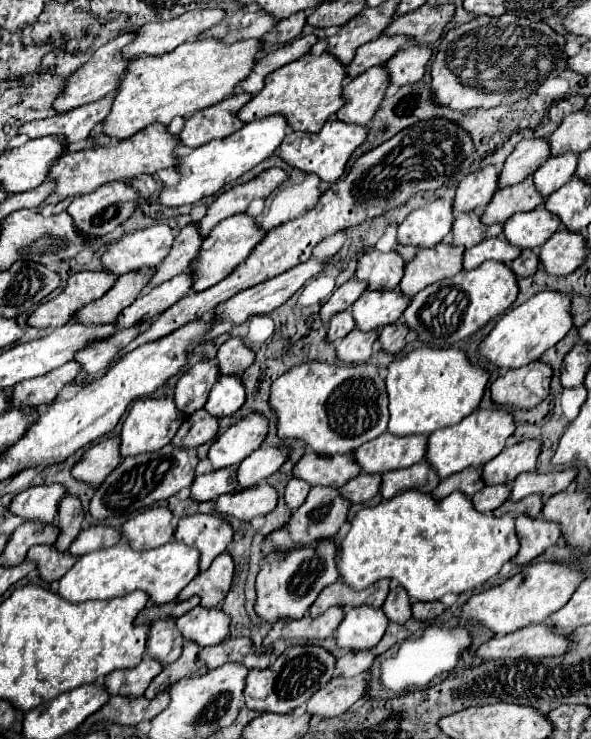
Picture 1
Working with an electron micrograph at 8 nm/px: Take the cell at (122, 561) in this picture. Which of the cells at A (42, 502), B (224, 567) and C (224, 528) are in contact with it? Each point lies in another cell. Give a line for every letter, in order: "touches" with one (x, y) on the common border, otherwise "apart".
A: apart
B: touches (188, 584)
C: touches (193, 546)

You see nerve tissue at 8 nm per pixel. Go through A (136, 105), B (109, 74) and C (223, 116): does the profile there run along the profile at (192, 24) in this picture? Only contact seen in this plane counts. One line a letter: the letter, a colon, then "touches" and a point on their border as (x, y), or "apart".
A: touches (163, 54)
B: touches (122, 46)
C: apart

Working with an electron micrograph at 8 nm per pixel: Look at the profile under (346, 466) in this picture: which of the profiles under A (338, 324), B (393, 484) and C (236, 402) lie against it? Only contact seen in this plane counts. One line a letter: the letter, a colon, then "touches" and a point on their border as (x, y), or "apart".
A: apart
B: apart
C: apart

